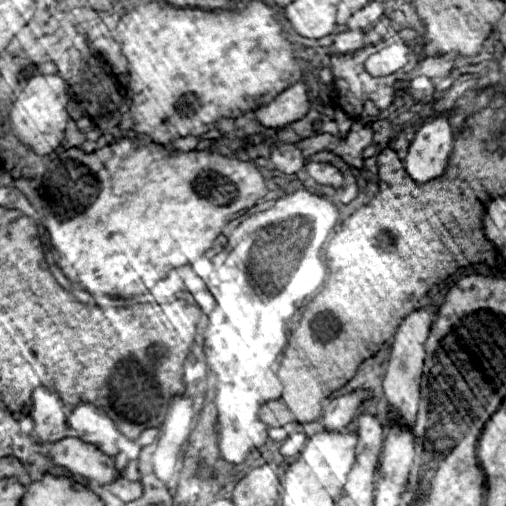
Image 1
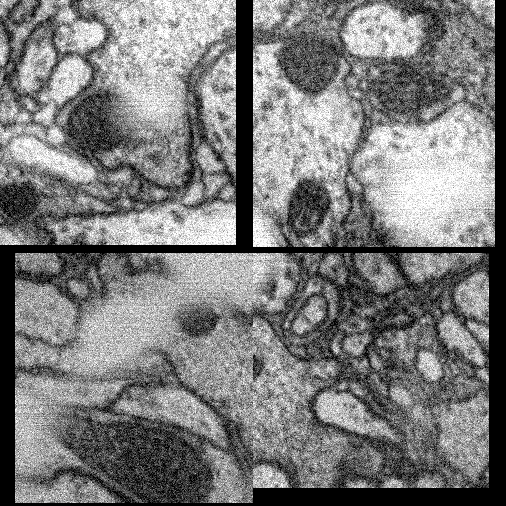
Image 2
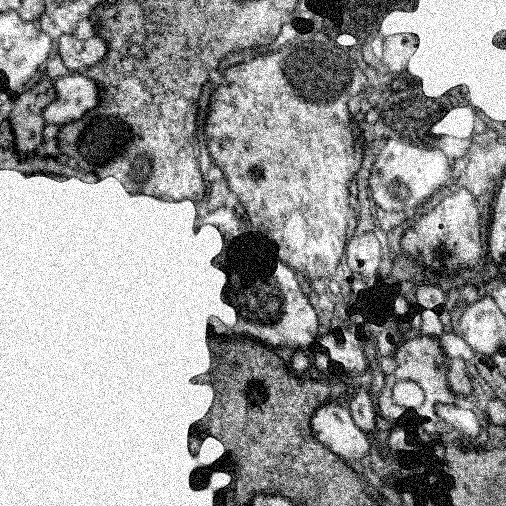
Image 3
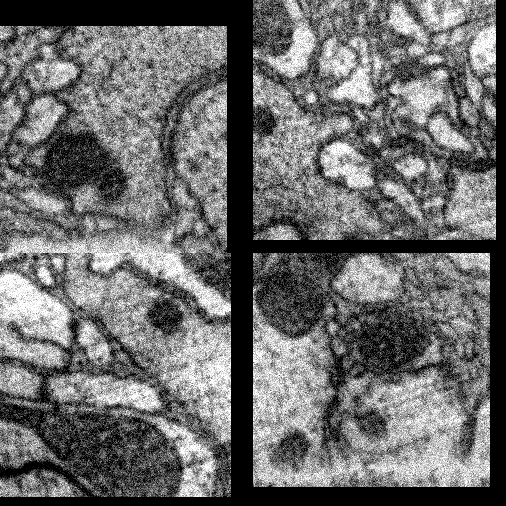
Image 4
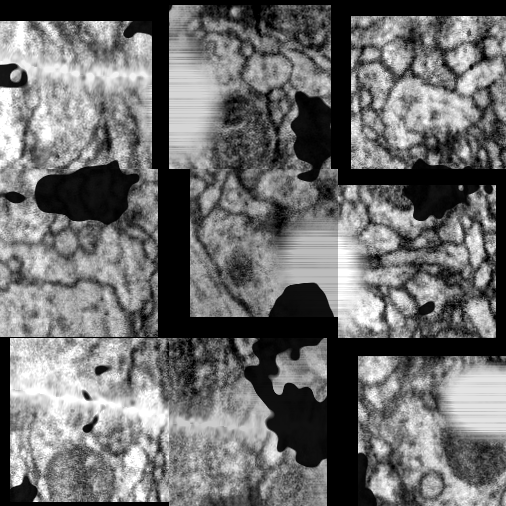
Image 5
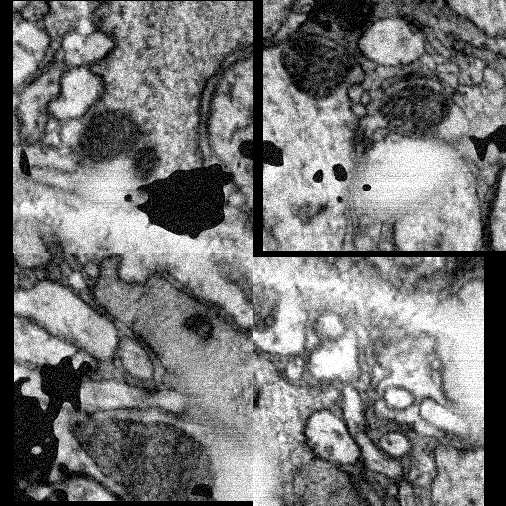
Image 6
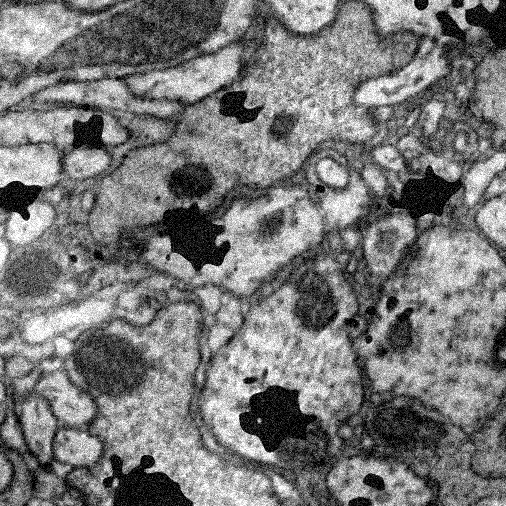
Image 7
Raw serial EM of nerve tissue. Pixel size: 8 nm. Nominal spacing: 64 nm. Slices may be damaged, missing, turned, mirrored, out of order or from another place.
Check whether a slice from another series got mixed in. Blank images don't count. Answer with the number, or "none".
5

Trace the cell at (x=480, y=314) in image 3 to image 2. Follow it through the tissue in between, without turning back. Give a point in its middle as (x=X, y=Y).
(x=476, y=297)

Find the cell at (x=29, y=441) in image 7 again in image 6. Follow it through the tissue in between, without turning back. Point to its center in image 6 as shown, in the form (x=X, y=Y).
(x=34, y=100)

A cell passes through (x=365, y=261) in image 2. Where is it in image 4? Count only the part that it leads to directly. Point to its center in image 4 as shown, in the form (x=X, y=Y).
(x=402, y=21)

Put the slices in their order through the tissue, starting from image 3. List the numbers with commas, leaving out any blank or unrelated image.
3, 6, 4, 1, 2, 7

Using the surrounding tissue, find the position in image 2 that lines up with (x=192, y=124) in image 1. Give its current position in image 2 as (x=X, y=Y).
(x=371, y=188)

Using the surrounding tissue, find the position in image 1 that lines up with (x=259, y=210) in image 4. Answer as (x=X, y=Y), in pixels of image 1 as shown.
(x=476, y=245)

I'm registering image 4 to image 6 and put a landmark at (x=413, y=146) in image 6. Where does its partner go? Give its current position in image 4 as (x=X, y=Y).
(x=387, y=386)

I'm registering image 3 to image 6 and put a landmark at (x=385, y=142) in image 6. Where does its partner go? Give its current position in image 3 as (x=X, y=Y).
(x=387, y=148)

